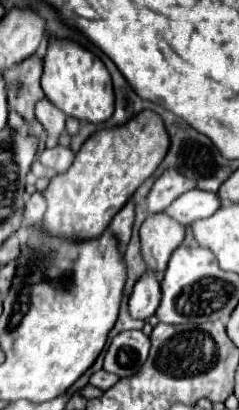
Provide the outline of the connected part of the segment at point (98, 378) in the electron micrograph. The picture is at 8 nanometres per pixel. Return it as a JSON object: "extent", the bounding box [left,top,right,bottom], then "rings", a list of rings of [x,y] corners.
{"extent":[90,369,120,391],"rings":[[[100,369],[100,371],[96,371],[96,373],[90,377],[90,385],[94,385],[94,387],[98,387],[98,389],[102,389],[102,391],[104,391],[104,389],[112,387],[118,379],[120,379],[118,375],[110,375],[108,371]]]}

